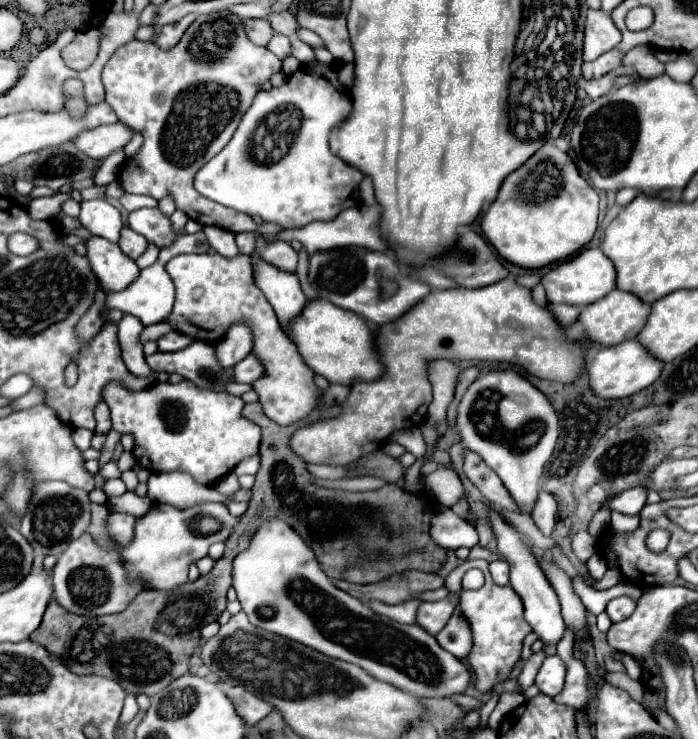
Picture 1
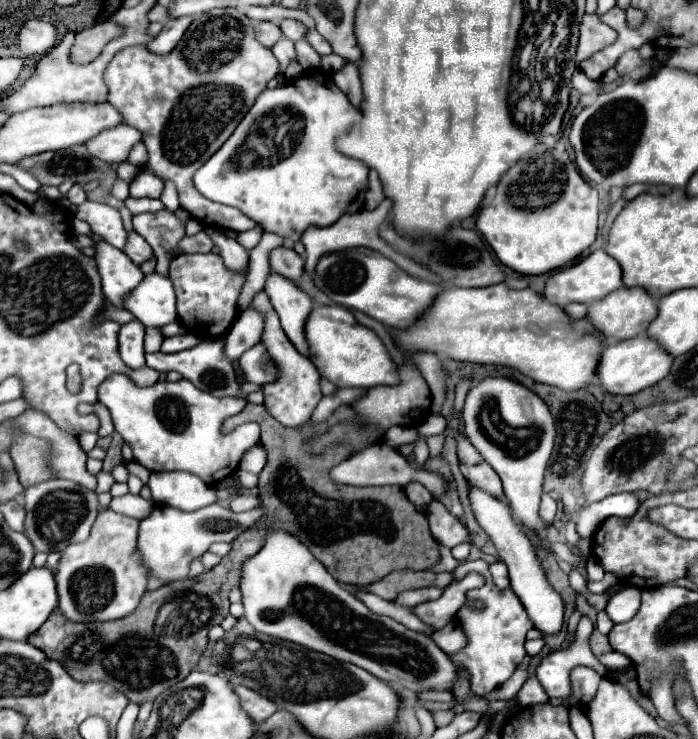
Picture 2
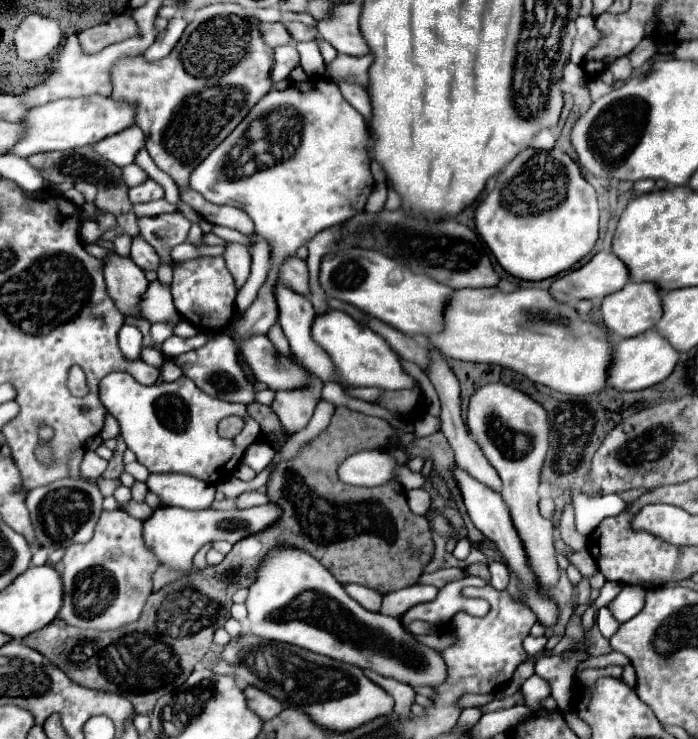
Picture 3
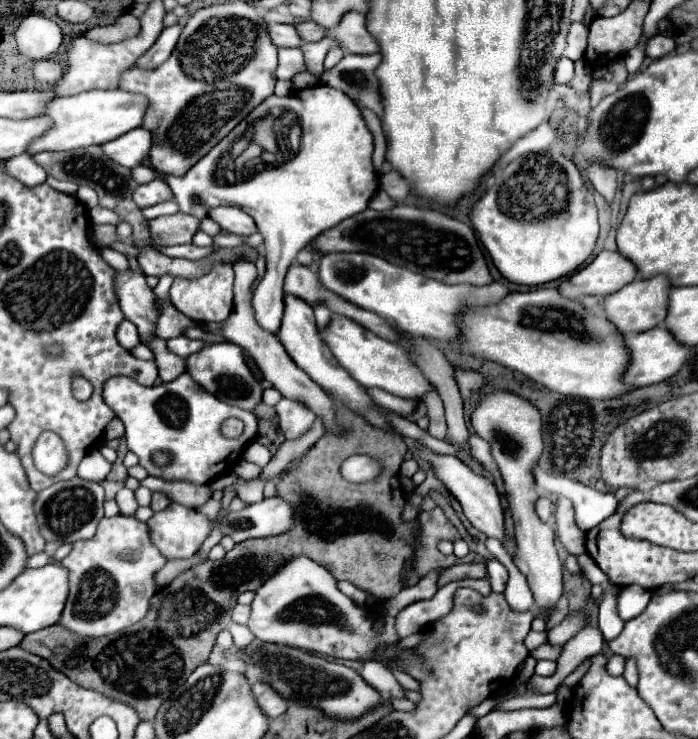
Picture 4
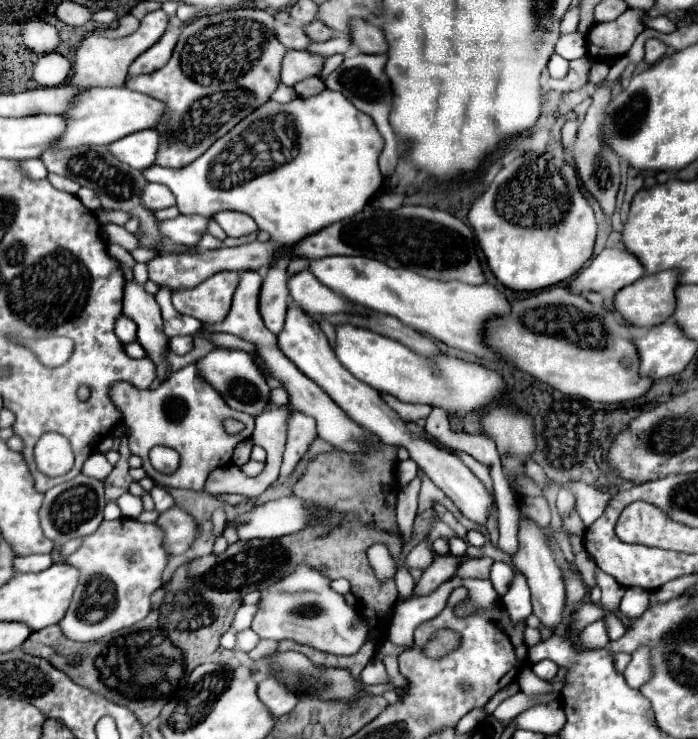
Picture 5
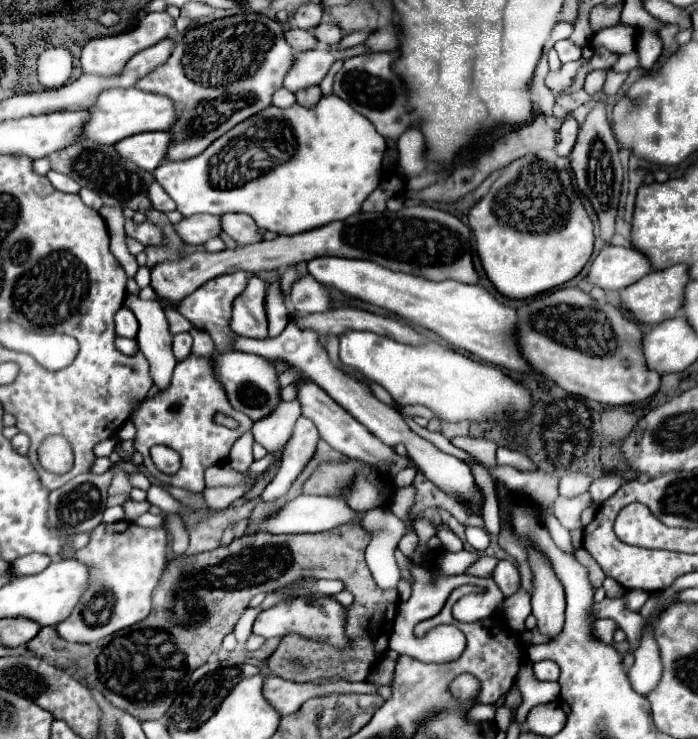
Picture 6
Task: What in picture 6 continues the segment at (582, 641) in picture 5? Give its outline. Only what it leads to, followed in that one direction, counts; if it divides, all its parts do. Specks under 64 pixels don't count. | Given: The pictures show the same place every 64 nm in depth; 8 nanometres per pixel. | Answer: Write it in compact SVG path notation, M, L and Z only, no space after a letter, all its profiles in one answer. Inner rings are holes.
M596 620L594 624L594 632L596 632L596 638L600 638L602 642L606 644L612 644L612 638L614 638L614 632L618 630L618 624L614 620Z

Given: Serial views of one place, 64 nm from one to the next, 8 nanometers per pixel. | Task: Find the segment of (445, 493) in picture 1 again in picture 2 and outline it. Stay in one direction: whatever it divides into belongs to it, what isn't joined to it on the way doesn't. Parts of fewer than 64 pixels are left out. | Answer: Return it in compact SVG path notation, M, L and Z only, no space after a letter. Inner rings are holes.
M372 444L372 446L364 448L362 452L350 456L348 460L344 460L342 464L338 464L336 468L330 470L330 478L340 484L352 484L352 486L386 486L386 484L406 486L410 482L420 482L424 488L428 488L432 492L434 498L440 498L442 492L446 490L446 484L438 474L412 468L412 464L404 456L400 456L394 448L390 448L388 444Z

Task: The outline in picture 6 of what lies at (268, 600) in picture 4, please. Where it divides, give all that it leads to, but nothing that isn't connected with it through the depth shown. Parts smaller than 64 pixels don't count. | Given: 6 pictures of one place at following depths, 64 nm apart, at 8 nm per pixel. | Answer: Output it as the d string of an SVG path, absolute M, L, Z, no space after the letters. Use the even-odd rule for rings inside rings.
M322 596L322 600L320 598L294 598L270 610L264 610L256 616L252 632L264 638L274 638L274 636L282 638L290 632L300 632L306 638L322 640L334 646L344 646L348 642L348 638L344 636L344 608L336 600L330 600L326 596Z

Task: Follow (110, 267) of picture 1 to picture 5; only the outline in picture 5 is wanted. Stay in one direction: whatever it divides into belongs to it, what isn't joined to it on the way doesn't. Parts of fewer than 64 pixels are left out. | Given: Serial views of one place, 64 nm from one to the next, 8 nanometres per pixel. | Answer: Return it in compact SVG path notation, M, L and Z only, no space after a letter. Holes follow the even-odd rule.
M136 280L126 282L124 314L138 324L138 342L148 352L148 358L154 362L156 378L164 382L170 372L170 364L166 358L170 338L164 334L160 306L156 304L154 296L148 294Z

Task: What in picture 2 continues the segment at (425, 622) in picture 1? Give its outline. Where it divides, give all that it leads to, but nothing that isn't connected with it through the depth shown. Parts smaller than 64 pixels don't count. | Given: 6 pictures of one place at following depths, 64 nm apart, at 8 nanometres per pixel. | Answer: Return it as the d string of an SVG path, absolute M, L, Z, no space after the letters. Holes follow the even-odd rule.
M476 572L467 574L462 580L452 582L450 586L444 588L442 596L438 600L432 602L424 602L418 604L412 612L426 624L432 624L436 630L444 628L446 624L450 624L456 616L456 612L466 603L466 592L471 589L480 588L485 584L483 576Z

